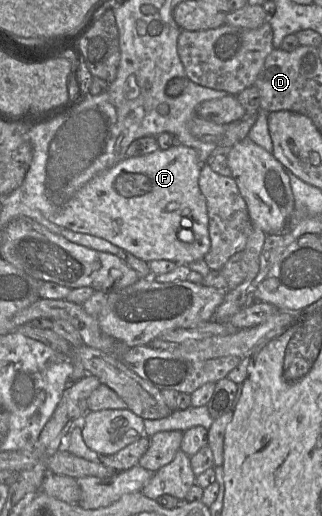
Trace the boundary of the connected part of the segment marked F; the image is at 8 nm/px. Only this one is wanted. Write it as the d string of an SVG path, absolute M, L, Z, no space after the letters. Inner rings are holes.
M183 144L143 156L126 157L78 190L55 216L53 223L71 231L103 238L146 262L165 259L187 265L204 259L211 242L206 199L199 187L203 164L199 161L197 151ZM181 228L188 228L193 232L192 242L183 242L178 238Z

